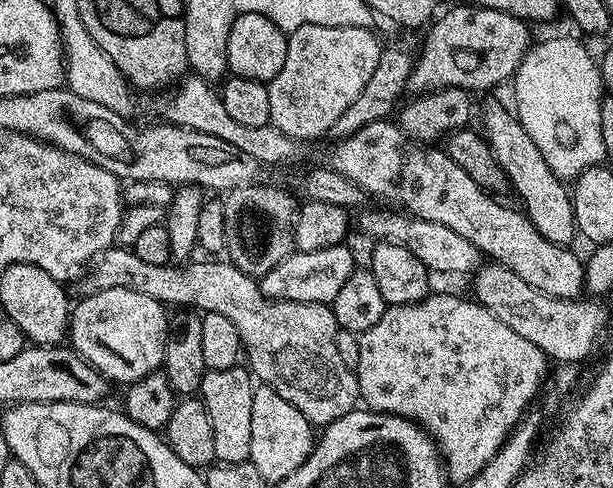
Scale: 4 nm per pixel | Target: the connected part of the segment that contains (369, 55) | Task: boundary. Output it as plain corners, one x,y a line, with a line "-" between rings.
300,25
300,29
289,32
286,40
284,65
280,73
268,84
268,102
270,105
269,126
280,129
288,137
299,141
318,139
322,134
333,132
336,121
360,97
368,77
376,73
383,44
373,35
370,27
333,27
332,25

